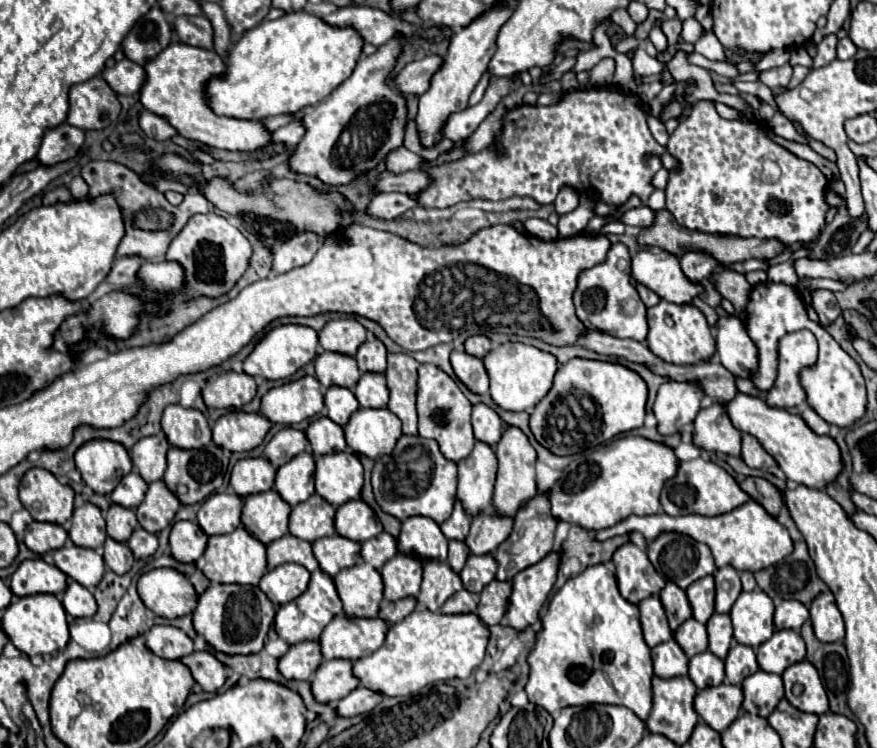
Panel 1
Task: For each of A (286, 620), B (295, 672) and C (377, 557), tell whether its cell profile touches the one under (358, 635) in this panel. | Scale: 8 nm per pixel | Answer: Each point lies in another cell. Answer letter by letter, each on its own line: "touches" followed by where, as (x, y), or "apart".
A: touches (328, 623)
B: touches (320, 648)
C: apart

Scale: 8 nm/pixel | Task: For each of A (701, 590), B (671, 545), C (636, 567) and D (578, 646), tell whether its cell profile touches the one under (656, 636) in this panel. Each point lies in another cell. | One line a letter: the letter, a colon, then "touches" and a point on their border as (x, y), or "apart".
A: apart
B: apart
C: touches (647, 597)
D: touches (641, 628)

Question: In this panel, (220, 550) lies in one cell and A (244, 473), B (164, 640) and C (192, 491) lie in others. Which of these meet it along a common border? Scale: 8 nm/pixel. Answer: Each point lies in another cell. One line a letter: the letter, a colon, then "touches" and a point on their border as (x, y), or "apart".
A: apart
B: apart
C: apart

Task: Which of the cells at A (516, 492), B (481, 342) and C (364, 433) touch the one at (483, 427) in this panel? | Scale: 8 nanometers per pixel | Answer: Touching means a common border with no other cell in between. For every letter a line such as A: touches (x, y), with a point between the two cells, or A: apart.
A: touches (500, 436)
B: apart
C: apart

